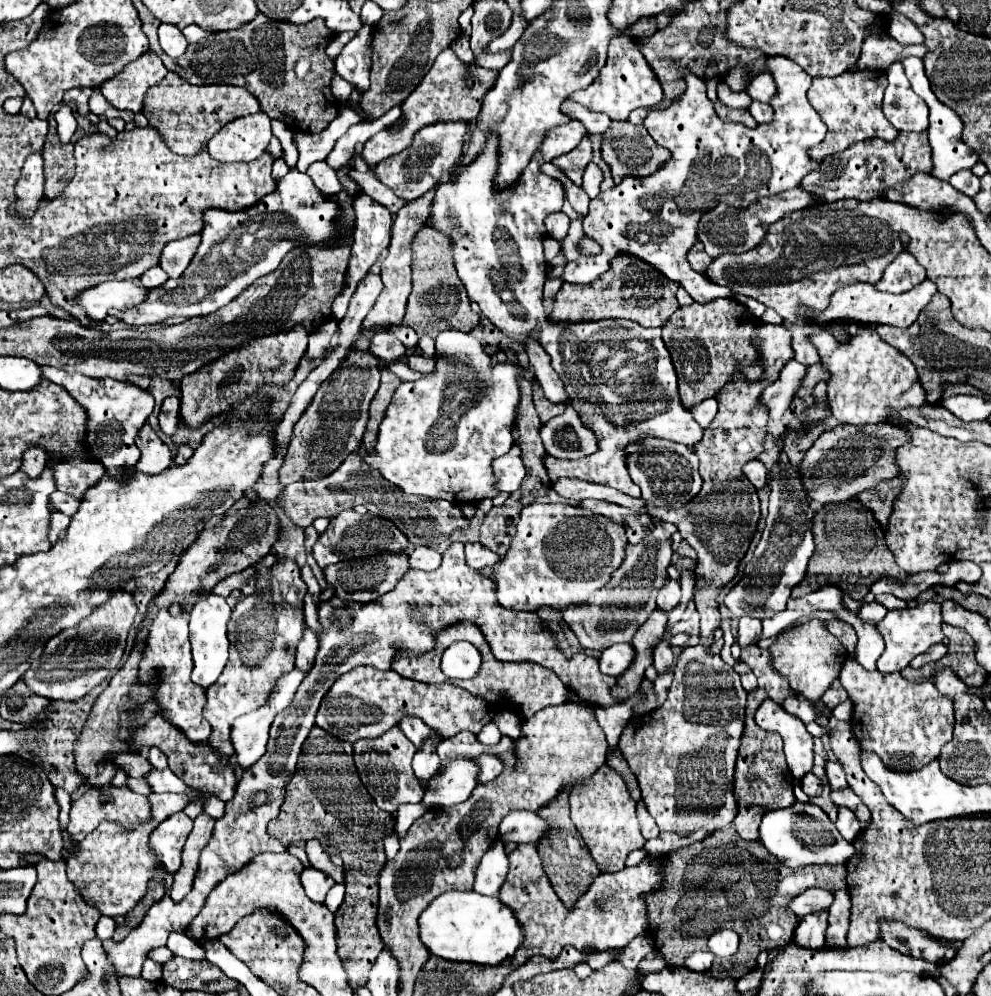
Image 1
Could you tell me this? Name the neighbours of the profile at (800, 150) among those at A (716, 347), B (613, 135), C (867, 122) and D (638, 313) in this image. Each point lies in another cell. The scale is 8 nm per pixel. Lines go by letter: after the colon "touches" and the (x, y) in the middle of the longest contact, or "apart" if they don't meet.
A: touches (713, 300)
B: touches (657, 168)
C: touches (822, 120)
D: touches (635, 259)

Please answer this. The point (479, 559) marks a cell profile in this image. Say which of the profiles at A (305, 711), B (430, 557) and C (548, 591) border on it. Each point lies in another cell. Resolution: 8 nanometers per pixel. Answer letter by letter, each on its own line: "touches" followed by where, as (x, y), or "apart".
A: touches (466, 561)
B: apart
C: touches (490, 565)

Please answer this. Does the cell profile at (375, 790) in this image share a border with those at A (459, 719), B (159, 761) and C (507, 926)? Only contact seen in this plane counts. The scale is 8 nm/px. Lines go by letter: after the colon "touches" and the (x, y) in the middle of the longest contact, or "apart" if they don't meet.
A: touches (376, 737)
B: apart
C: apart

